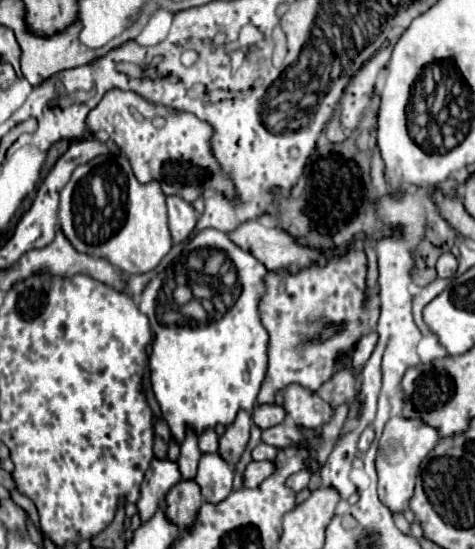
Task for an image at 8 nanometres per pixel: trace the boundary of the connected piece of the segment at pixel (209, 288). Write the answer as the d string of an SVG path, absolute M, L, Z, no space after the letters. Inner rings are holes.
M202 229L184 245L180 257L166 271L150 279L144 287L138 309L150 319L154 333L150 353L152 389L176 441L184 439L188 425L192 425L196 433L202 433L218 423L230 425L242 407L246 411L254 409L268 361L268 331L260 323L258 311L258 301L264 295L264 275L266 267L252 253L232 243L226 233L218 229ZM184 283L190 287L194 299L198 299L206 309L204 323L186 317L182 313L182 305L178 305L174 299L174 291Z

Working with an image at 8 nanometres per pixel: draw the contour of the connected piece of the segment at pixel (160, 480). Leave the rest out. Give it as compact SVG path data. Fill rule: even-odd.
M152 459L150 469L146 471L146 477L140 487L140 499L138 499L138 513L142 521L148 521L156 509L164 503L166 493L170 487L174 487L180 481L180 469L176 467L176 461L164 459Z

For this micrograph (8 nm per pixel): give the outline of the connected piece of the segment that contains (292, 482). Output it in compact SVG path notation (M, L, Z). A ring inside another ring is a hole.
M302 469L296 475L290 475L290 479L286 481L286 485L292 487L294 491L302 491L308 485L308 481L310 481L310 471L308 469Z

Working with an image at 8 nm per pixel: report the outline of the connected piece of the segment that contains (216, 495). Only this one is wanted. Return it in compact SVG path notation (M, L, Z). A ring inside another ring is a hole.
M202 453L196 483L202 487L202 495L210 503L218 503L226 499L232 491L232 479L234 479L234 467L222 459L222 455L216 453Z

